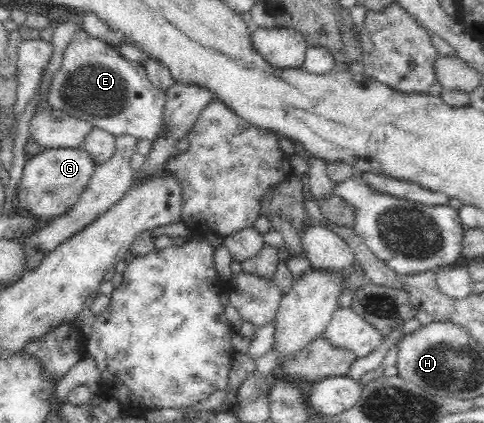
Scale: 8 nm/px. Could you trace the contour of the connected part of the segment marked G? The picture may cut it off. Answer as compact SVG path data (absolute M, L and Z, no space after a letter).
M80 147L45 149L37 155L31 155L30 160L25 162L23 176L17 188L18 210L46 224L66 216L86 190L94 168L94 159Z

